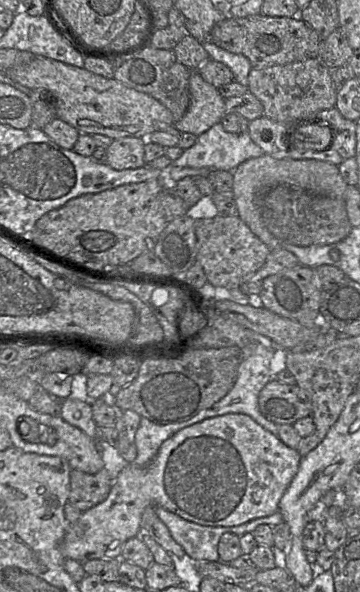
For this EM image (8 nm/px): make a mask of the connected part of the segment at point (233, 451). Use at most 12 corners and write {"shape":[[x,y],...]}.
{"shape":[[248,415],[129,464],[60,545],[120,559],[148,506],[208,527],[279,510],[302,456]]}

